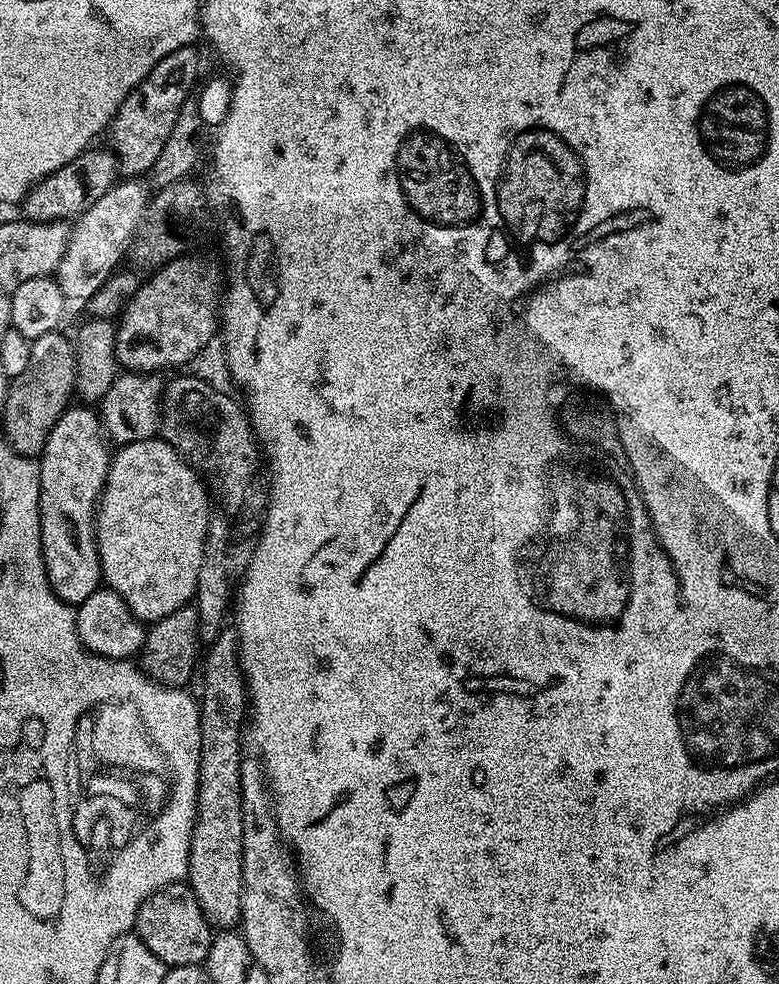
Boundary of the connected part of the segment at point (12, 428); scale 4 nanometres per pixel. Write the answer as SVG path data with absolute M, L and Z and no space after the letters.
M57 330L50 334L42 334L42 338L32 341L30 346L30 363L26 370L18 374L12 381L6 398L6 406L2 410L4 416L3 439L18 454L39 457L46 446L46 438L50 438L50 430L54 430L54 422L69 407L76 386L76 349L73 341Z

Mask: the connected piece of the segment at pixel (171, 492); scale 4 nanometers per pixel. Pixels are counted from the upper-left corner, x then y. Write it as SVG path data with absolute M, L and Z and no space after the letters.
M163 438L125 444L111 457L96 510L100 575L145 625L174 614L195 597L210 519L209 489L203 483L201 473Z

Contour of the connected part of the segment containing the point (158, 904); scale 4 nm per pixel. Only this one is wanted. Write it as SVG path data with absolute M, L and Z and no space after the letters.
M187 882L168 884L150 894L138 910L134 932L168 968L203 965L208 959L214 935L212 926L198 906L198 898L194 898L192 887Z

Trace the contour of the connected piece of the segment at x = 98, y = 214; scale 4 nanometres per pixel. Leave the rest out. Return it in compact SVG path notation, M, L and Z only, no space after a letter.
M124 178L113 184L90 210L77 216L71 225L66 254L62 254L62 262L58 262L54 278L62 290L65 301L80 300L86 302L121 267L120 259L125 259L129 251L132 237L135 236L144 214L148 211L150 192L143 183L136 178Z

